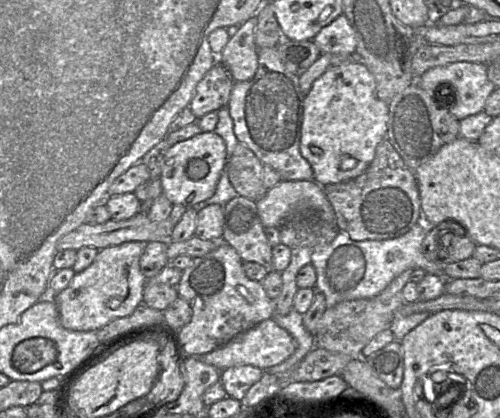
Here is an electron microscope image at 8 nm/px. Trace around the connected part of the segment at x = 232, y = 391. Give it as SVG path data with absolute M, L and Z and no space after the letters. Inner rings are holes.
M241 365L222 370L220 381L227 396L241 401L249 388L259 381L262 375L263 370L257 367Z

